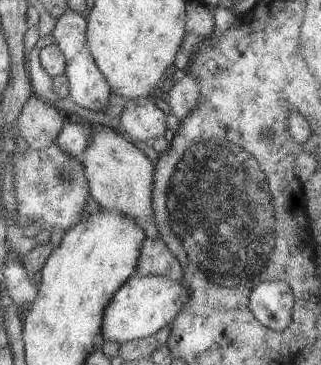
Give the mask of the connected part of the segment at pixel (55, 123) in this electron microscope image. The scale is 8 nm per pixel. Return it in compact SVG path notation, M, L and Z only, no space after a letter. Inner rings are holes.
M31 95L17 117L16 134L28 143L28 148L41 150L54 144L65 119L56 106Z

